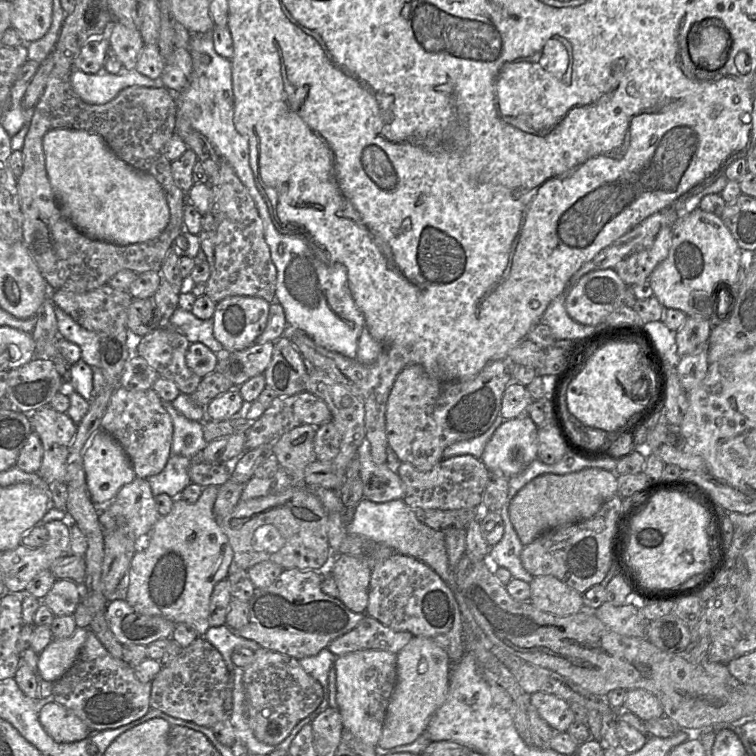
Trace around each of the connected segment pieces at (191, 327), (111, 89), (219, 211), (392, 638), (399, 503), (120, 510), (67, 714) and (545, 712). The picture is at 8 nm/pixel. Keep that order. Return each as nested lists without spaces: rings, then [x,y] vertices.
[[[177,308],[171,315],[170,325],[186,336],[190,343],[203,343],[220,358],[231,352],[226,351],[213,335],[213,320],[198,319],[191,311]]]
[[[74,69],[70,76],[74,92],[86,103],[101,105],[114,99],[122,90],[132,87],[159,88],[162,83],[134,70],[123,69],[119,74],[86,74]]]
[[[221,157],[217,177],[209,179],[207,184],[212,190],[212,202],[202,218],[202,228],[197,235],[210,266],[205,295],[216,304],[230,296],[260,297],[269,304],[277,302],[276,267],[264,238],[262,220],[248,190],[232,166]]]
[[[366,614],[356,627],[334,639],[327,648],[336,657],[364,649],[398,654],[413,637],[408,631],[394,631]]]
[[[362,498],[353,509],[351,521],[346,525],[350,534],[367,537],[377,543],[384,544],[395,551],[421,560],[433,569],[453,590],[455,594],[456,580],[454,570],[448,563],[444,533],[435,530],[418,517],[415,509],[403,499],[376,503]]]
[[[139,477],[124,485],[108,504],[98,507],[103,530],[114,527],[116,517],[123,516],[136,538],[147,534],[160,517],[148,480]]]
[[[35,701],[39,701],[39,722],[55,742],[78,742],[91,734],[85,723],[64,706],[54,701]]]
[[[536,692],[528,696],[528,703],[554,731],[566,732],[575,721],[570,704],[558,696]]]

